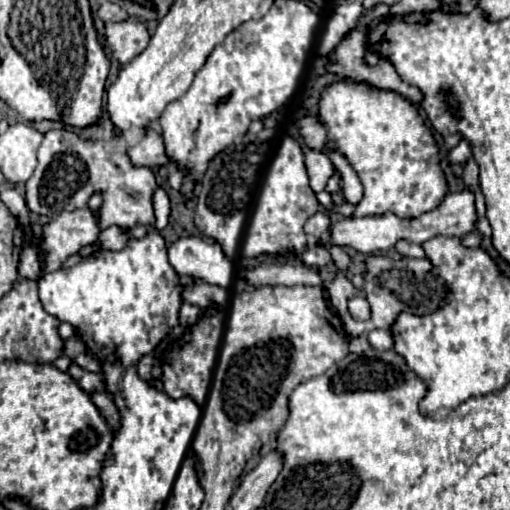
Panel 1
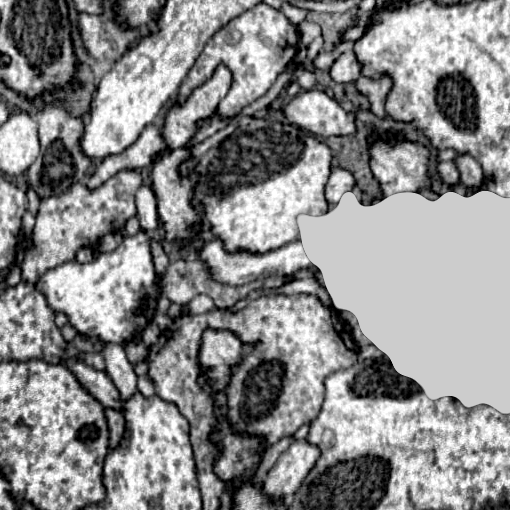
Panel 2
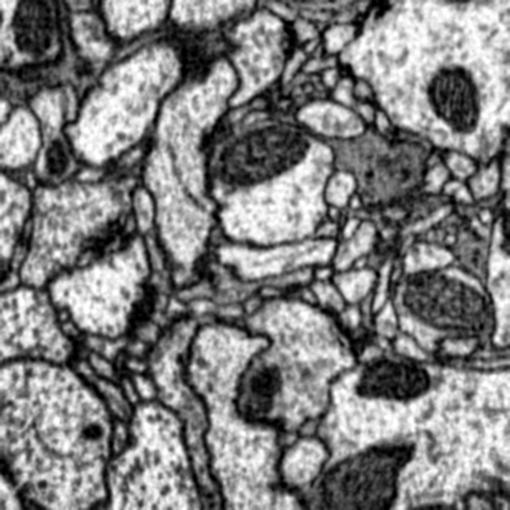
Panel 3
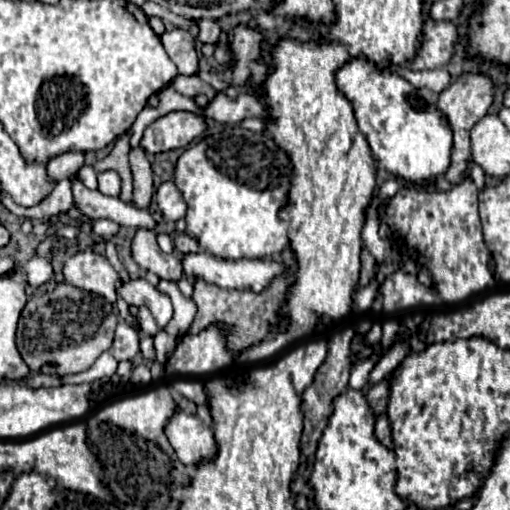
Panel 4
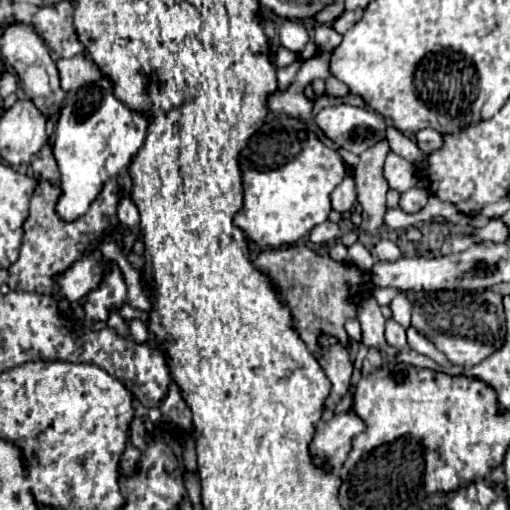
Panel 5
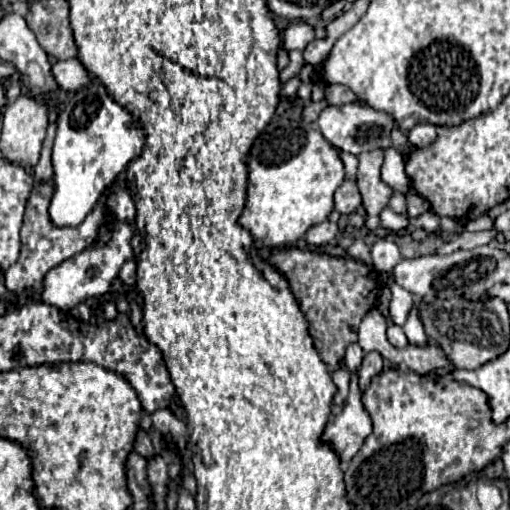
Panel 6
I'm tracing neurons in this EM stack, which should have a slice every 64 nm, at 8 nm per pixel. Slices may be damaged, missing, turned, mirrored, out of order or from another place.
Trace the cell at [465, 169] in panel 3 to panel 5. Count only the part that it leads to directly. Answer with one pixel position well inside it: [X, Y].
[430, 141]

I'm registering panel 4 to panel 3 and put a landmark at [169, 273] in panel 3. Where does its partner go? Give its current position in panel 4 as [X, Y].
[346, 293]

